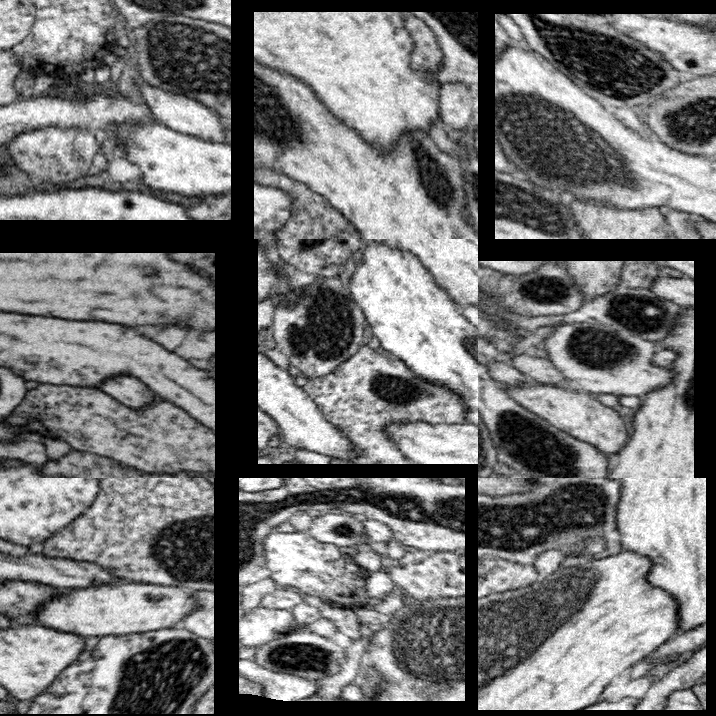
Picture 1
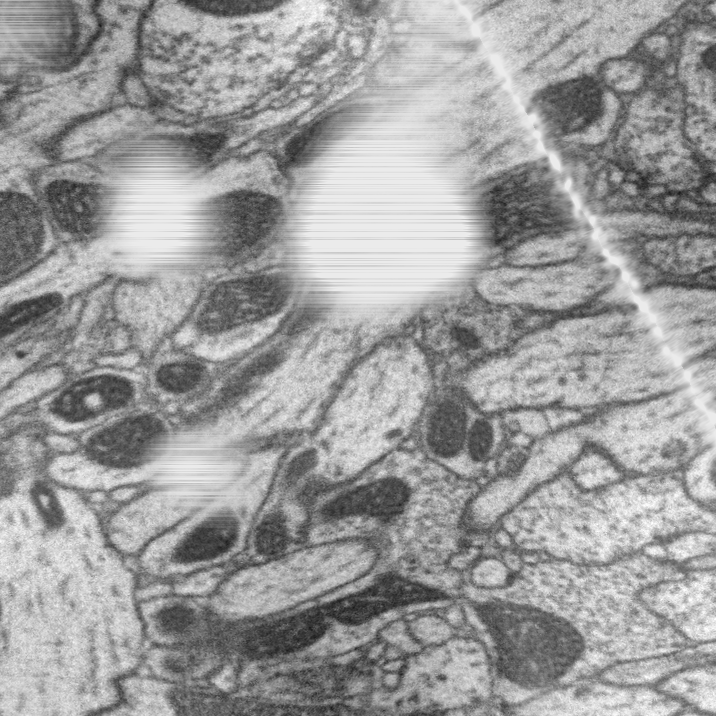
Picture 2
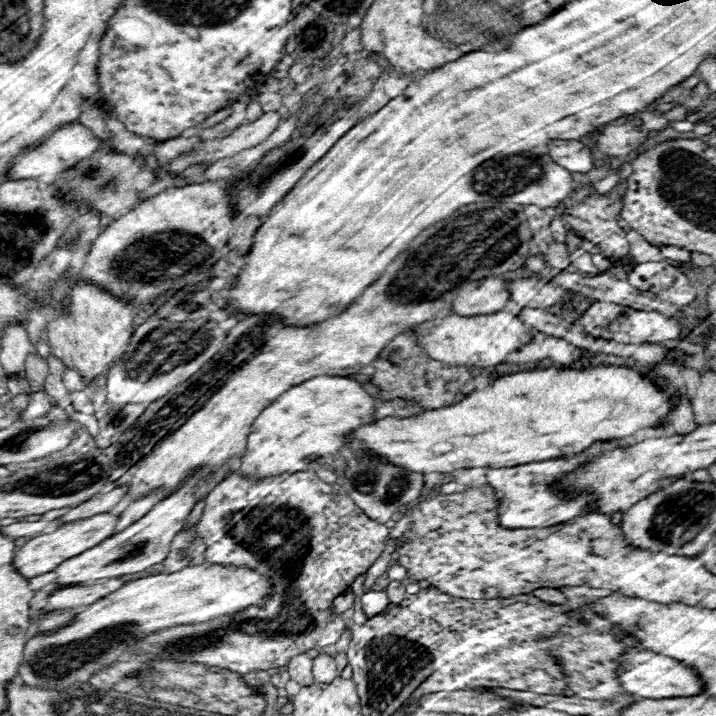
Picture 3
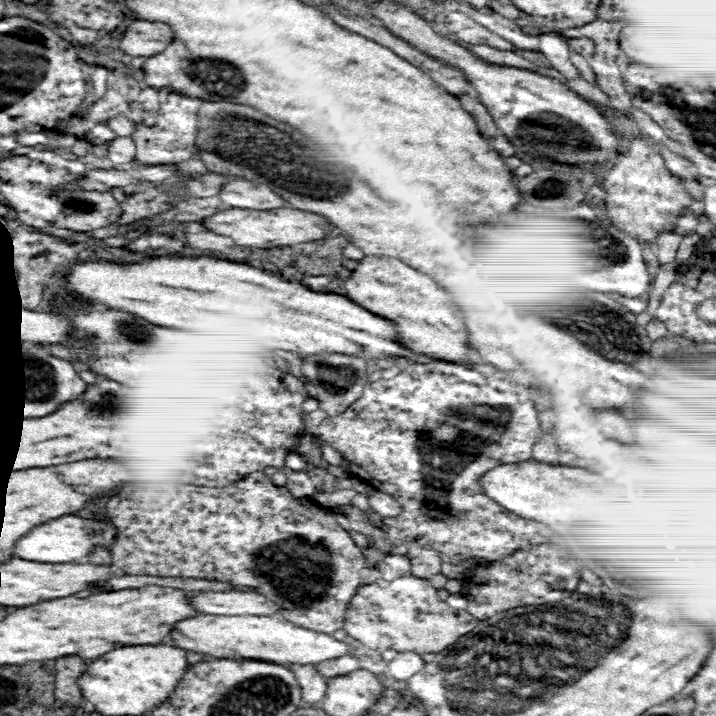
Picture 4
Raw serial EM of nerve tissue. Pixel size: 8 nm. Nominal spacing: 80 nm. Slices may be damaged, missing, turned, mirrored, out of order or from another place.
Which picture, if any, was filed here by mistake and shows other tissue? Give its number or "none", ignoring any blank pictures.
none

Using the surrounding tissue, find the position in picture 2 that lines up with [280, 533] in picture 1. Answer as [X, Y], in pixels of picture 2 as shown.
[478, 637]

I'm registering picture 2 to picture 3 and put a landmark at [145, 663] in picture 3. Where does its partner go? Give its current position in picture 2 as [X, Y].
[258, 661]

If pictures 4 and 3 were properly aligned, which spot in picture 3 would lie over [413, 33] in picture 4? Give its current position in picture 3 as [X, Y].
[313, 130]

